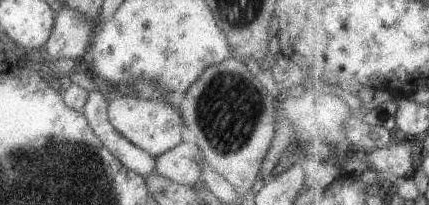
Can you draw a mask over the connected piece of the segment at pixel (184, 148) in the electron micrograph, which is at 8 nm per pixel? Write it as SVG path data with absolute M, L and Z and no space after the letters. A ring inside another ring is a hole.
M179 143L154 157L154 172L170 181L192 187L200 181L203 155L195 144Z

